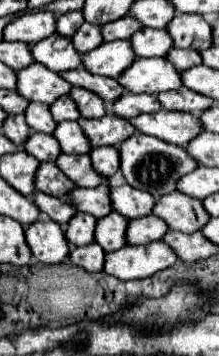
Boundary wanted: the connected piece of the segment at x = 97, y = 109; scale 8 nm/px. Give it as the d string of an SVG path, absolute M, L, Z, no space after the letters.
M72 88L68 96L76 102L82 118L102 118L106 114L106 106L104 106L102 98L98 98L94 92L88 92L82 88Z

